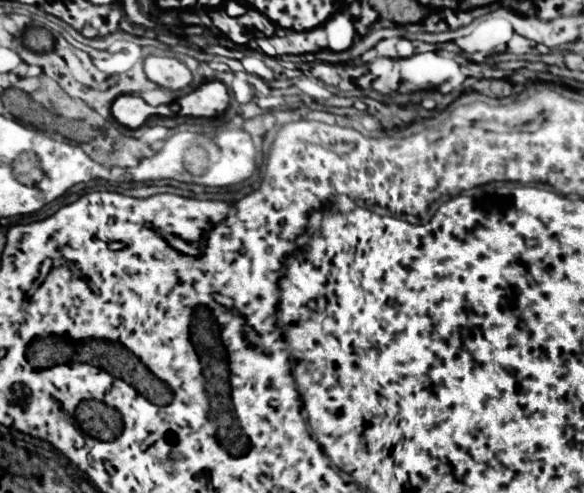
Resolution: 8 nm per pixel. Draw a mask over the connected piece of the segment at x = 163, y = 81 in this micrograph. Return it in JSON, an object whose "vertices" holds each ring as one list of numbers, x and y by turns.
{"vertices":[[159,55,147,57,145,73,155,85,159,85,163,89,173,89,173,91,185,89,193,81,191,71,173,57,159,57]]}

